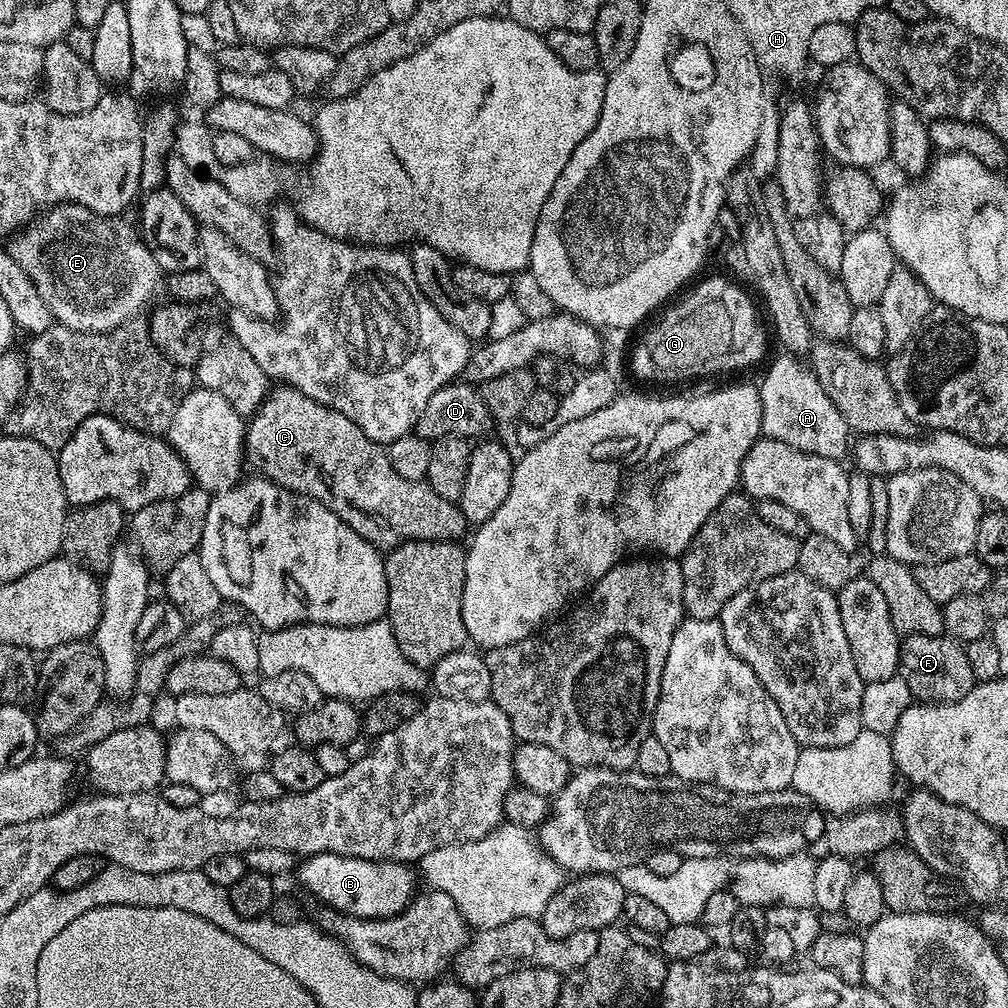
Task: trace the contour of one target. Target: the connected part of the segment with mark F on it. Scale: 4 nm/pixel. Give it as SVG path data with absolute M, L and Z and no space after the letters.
M947 634L939 636L906 636L900 641L900 666L898 675L910 686L913 701L925 704L949 704L958 702L958 698L966 698L970 690L977 685L977 680L970 670L967 650L961 641L953 640Z

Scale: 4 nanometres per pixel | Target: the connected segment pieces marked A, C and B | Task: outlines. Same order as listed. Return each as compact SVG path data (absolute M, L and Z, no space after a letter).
M783 354L768 368L768 373L764 376L764 381L759 381L760 401L762 402L762 426L761 433L769 440L777 440L778 442L786 442L786 446L790 446L794 450L802 450L806 454L818 454L822 458L830 458L831 460L843 461L844 455L849 455L850 440L848 444L848 436L850 437L850 429L846 418L842 418L842 414L838 410L838 406L834 406L834 402L830 402L830 398L826 394L824 387L818 382L818 378L807 367L804 368L799 364L797 357L792 354Z
M276 386L269 391L268 395L260 403L260 407L251 413L250 419L246 424L244 433L244 449L246 459L256 467L256 470L262 469L263 475L274 483L279 484L282 488L291 488L293 492L297 492L300 496L308 496L311 500L317 500L319 504L325 504L334 514L338 514L338 518L342 518L342 522L346 522L346 526L350 526L362 538L369 540L371 544L375 544L377 549L391 550L399 544L404 544L408 540L451 540L459 541L460 535L470 528L469 522L462 514L459 503L446 498L438 498L438 494L434 494L434 490L428 483L423 480L407 480L401 478L399 474L394 474L394 466L390 466L390 458L387 451L381 445L376 444L370 438L366 438L362 434L362 430L354 422L350 422L350 418L346 418L346 414L338 414L338 410L334 410L325 404L314 402L314 398L306 398L306 394L302 394L302 390L290 388L287 386Z
M318 854L299 861L299 876L301 886L317 896L321 905L363 920L397 916L412 903L418 892L417 873L407 864L389 860L363 860L346 858L342 854Z

